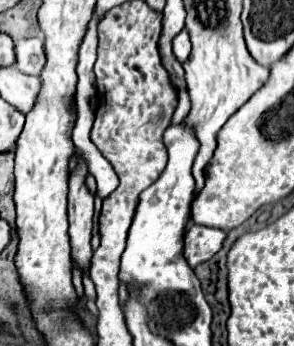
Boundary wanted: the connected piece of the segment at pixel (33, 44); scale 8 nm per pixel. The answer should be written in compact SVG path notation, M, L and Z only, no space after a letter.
M34 36L16 44L16 66L26 74L40 74L46 64L44 38Z

